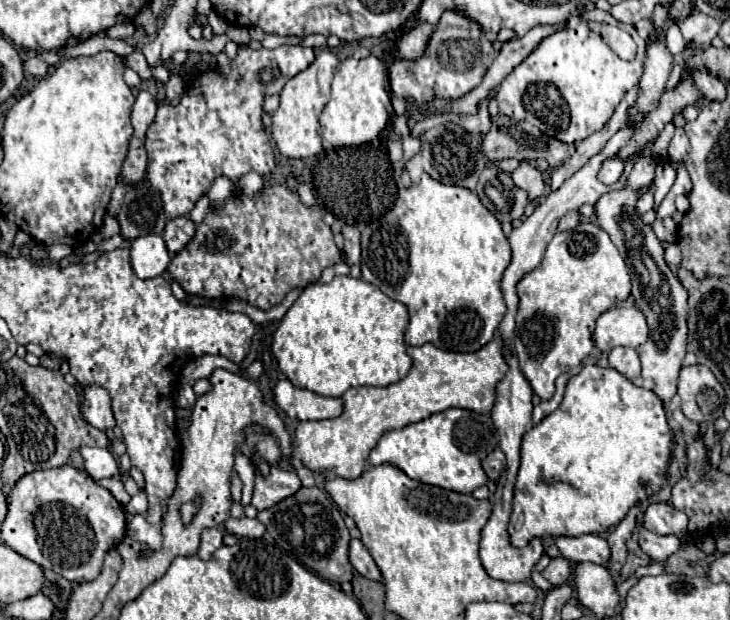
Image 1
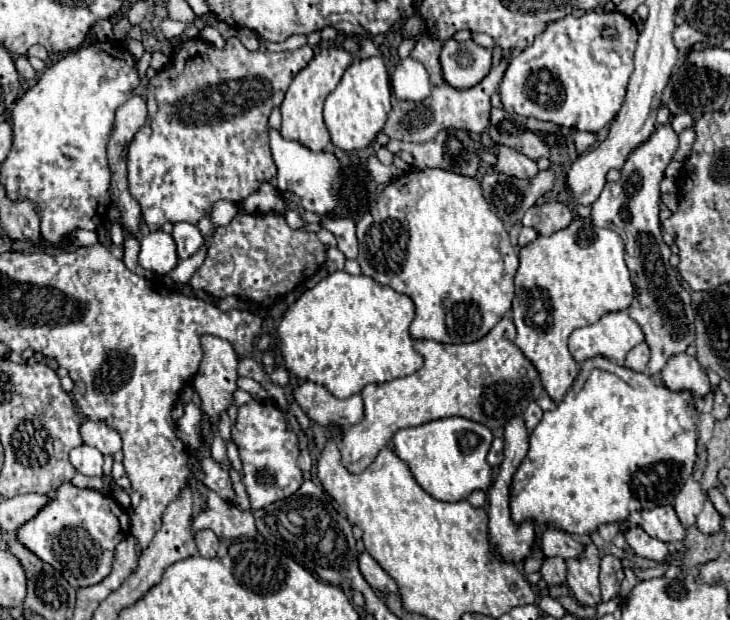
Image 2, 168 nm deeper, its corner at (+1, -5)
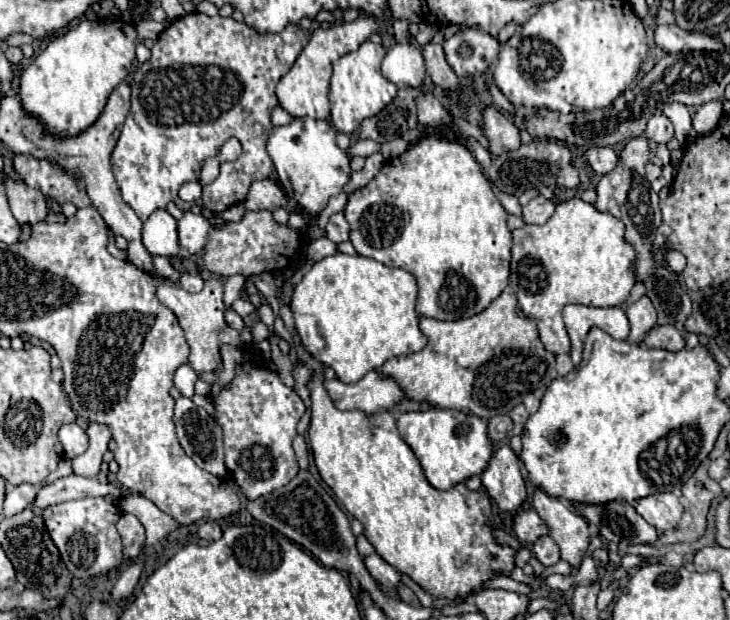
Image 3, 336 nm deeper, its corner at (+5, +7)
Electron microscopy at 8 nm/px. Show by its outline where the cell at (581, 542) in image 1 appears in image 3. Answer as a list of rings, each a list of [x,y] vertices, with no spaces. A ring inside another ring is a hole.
[[[530,508],[512,514],[512,530],[522,544],[532,544],[536,542],[536,538],[548,534],[548,528],[542,522],[542,518]]]

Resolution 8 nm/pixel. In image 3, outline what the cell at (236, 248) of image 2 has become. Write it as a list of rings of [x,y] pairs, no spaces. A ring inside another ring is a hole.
[[[258,210],[246,212],[240,222],[230,222],[226,228],[210,228],[210,242],[204,248],[204,264],[216,276],[250,276],[262,272],[280,272],[290,266],[296,250],[298,234],[288,226],[276,224],[270,210]]]

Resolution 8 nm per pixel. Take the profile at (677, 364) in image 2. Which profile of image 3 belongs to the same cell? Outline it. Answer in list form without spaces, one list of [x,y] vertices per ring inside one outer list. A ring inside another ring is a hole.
[[[654,326],[650,332],[646,332],[644,340],[648,348],[664,348],[664,350],[682,350],[686,346],[682,334],[674,326]]]

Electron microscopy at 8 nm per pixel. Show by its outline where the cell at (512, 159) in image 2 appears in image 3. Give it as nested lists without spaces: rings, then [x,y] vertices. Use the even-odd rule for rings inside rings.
[[[494,106],[482,110],[482,130],[490,142],[490,152],[500,156],[504,152],[516,150],[520,146],[520,134],[514,122]]]

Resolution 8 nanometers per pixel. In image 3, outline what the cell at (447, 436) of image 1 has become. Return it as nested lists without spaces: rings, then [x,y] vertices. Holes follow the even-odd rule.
[[[418,410],[402,412],[396,418],[400,436],[412,448],[428,482],[438,490],[448,490],[458,482],[468,480],[474,474],[482,474],[492,458],[492,442],[488,438],[486,420],[460,412],[460,410]]]

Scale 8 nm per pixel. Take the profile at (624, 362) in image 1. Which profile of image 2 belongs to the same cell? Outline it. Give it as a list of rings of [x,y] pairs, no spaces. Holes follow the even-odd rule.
[[[638,344],[624,358],[624,366],[634,370],[634,372],[644,372],[646,370],[646,362],[648,362],[648,346],[646,344]]]

